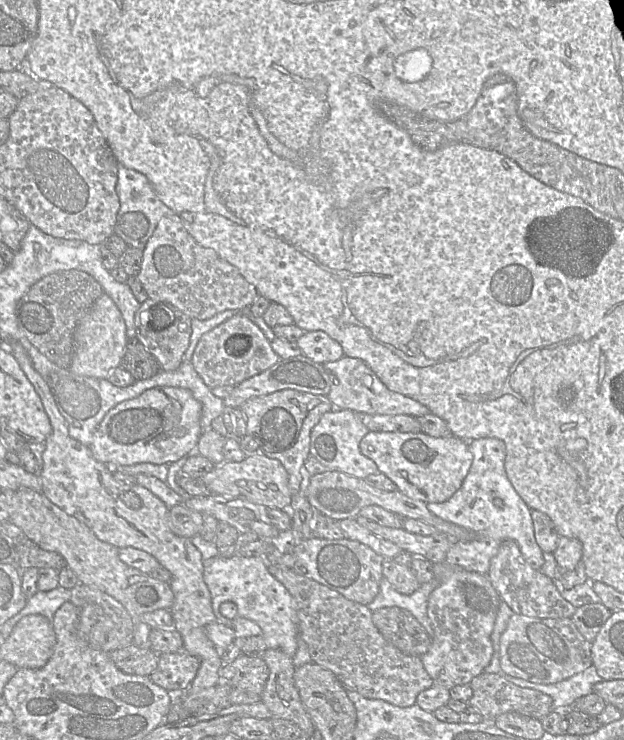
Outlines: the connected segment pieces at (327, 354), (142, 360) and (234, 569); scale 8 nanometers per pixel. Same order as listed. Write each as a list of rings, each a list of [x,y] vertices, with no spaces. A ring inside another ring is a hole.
[[[324,331],[305,332],[296,343],[304,356],[318,364],[334,362],[344,356],[340,344]]]
[[[137,338],[128,340],[120,366],[131,373],[136,381],[152,378],[162,371],[162,366],[156,357]]]
[[[237,554],[230,558],[218,555],[203,560],[203,579],[210,592],[217,621],[231,626],[231,621],[221,615],[219,607],[223,602],[232,602],[237,607],[238,617],[249,619],[260,627],[267,648],[281,650],[293,659],[298,635],[296,603],[284,585],[268,571],[261,557]]]

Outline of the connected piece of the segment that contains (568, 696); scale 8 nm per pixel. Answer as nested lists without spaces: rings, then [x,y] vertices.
[[[594,665],[565,680],[553,684],[538,684],[525,679],[501,674],[511,683],[520,687],[537,690],[552,699],[553,710],[568,710],[578,698],[592,692],[594,684],[603,681]]]

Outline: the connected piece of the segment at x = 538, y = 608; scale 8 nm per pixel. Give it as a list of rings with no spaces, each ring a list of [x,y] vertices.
[[[505,540],[500,544],[496,555],[490,561],[486,576],[502,601],[516,614],[535,618],[572,619],[576,611],[576,607],[561,596],[556,581],[535,570],[524,560],[518,544],[513,540]]]

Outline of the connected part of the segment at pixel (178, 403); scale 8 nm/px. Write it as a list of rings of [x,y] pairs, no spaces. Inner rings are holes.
[[[155,387],[109,410],[95,430],[89,449],[96,460],[112,467],[141,463],[171,464],[196,450],[202,435],[201,412],[202,405],[190,390],[180,387]]]

